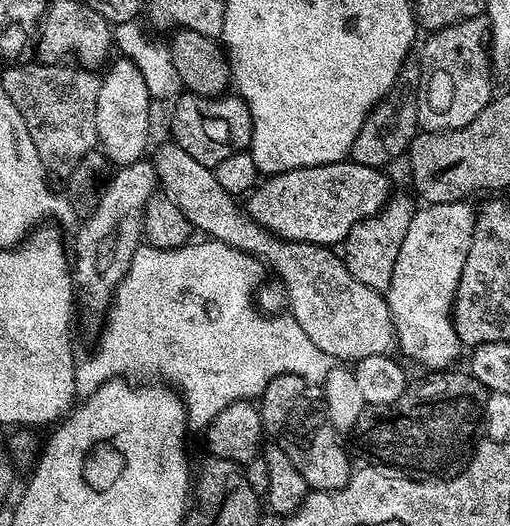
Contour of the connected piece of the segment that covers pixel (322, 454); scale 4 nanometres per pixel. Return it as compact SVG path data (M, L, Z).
M283 374L281 377L274 378L263 390L259 398L259 408L264 434L272 442L275 442L293 462L293 465L300 470L301 477L305 478L310 490L332 491L333 489L343 488L348 483L353 470L353 462L351 463L346 451L339 443L338 432L332 428L323 390L318 384L310 383L297 374Z

